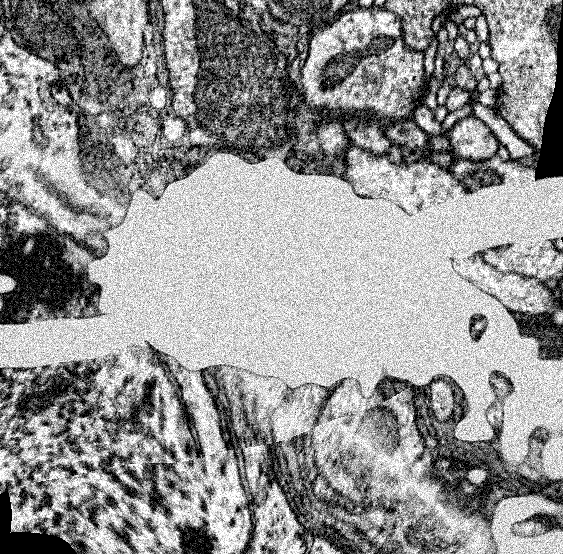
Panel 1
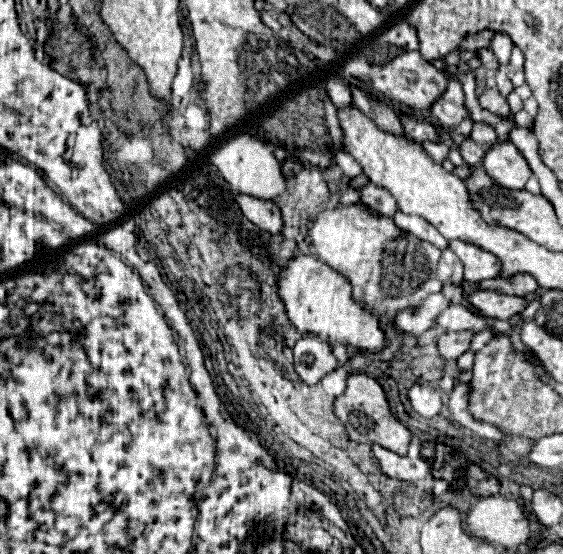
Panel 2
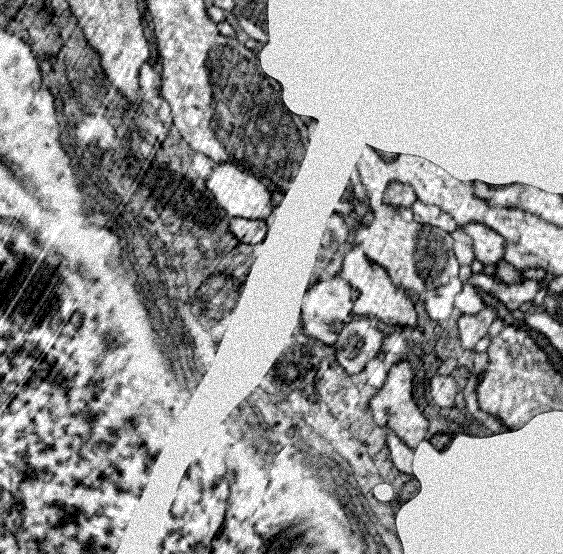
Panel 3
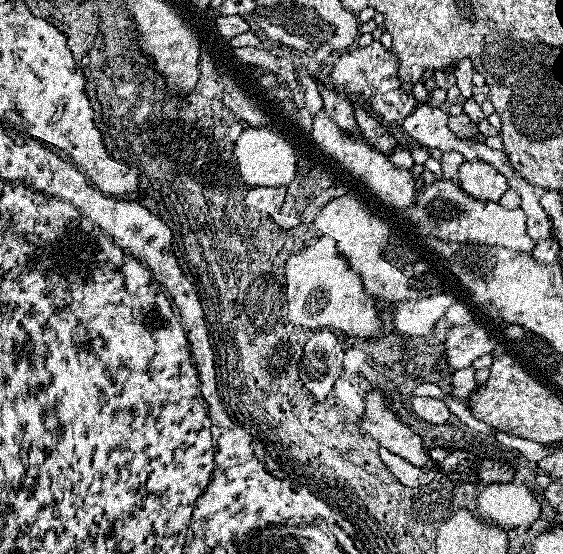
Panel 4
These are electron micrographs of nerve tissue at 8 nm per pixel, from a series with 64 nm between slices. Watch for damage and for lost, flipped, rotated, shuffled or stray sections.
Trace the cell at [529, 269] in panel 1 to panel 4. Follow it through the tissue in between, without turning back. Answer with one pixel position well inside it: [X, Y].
[442, 211]

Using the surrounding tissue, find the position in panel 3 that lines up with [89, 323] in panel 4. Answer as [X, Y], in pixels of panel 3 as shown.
[53, 358]

